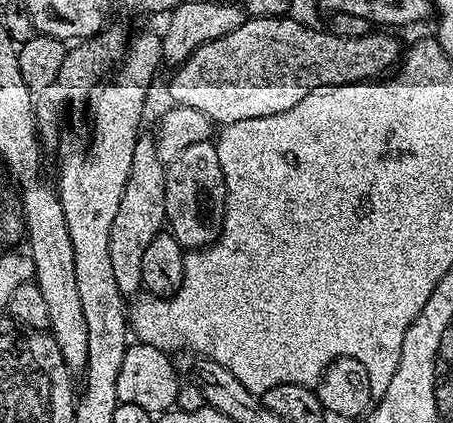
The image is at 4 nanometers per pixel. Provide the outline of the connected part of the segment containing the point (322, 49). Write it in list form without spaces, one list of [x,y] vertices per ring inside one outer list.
[[[248,17],[229,34],[201,45],[184,63],[174,68],[171,95],[175,99],[172,100],[178,105],[189,105],[189,109],[201,109],[201,113],[208,115],[216,125],[226,125],[285,113],[285,109],[293,109],[297,101],[322,87],[382,80],[400,62],[401,47],[399,51],[398,41],[391,36],[394,34],[386,30],[373,29],[367,35],[336,35],[330,30],[306,27],[291,18]]]

